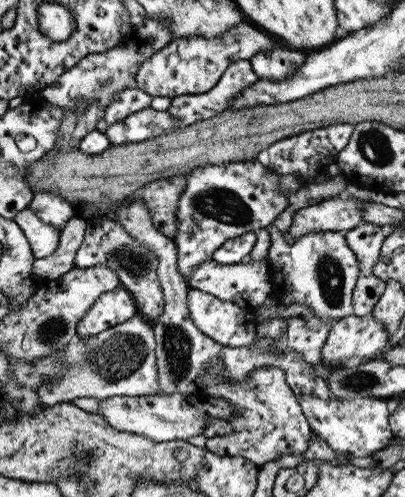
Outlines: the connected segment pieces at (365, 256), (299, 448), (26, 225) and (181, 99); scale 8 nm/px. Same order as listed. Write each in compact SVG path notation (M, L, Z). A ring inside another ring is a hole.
M363 222L344 233L349 247L359 260L359 270L362 275L372 275L373 266L380 258L380 249L384 239L383 227Z
M214 359L206 367L203 375L203 393L210 397L225 398L239 406L237 412L228 420L232 426L230 435L205 439L205 449L220 455L246 457L259 466L279 458L281 454L304 454L310 439L316 436L310 429L305 413L292 389L287 386L284 371L276 367L256 369L243 382L231 382L223 376L222 361Z
M29 206L17 212L13 220L26 235L36 259L46 258L58 248L61 230L38 218Z
M238 60L228 66L210 91L175 97L167 111L174 118L180 119L184 127L215 117L227 109L230 99L240 95L258 79L249 60Z

